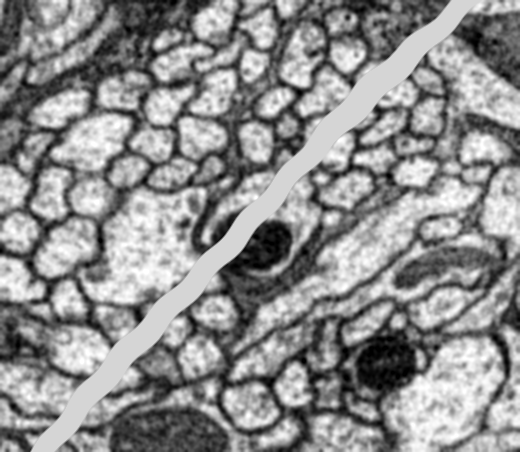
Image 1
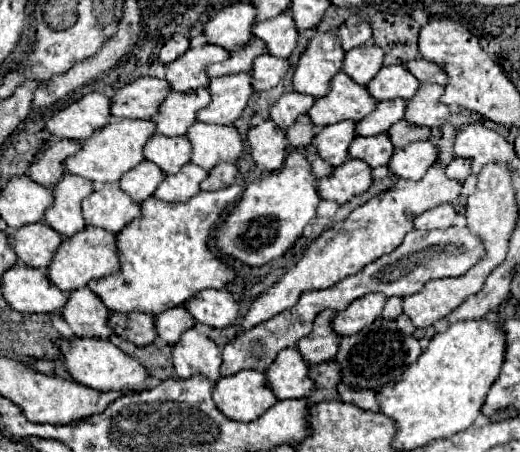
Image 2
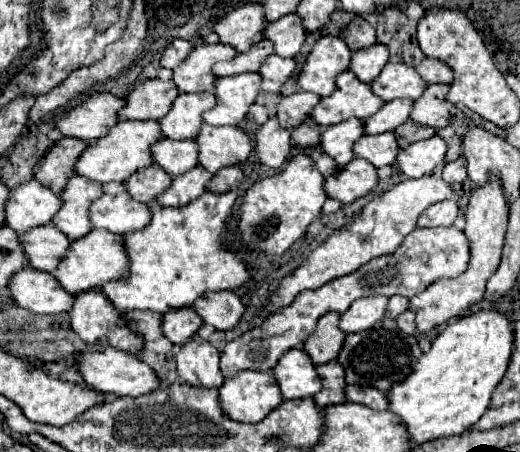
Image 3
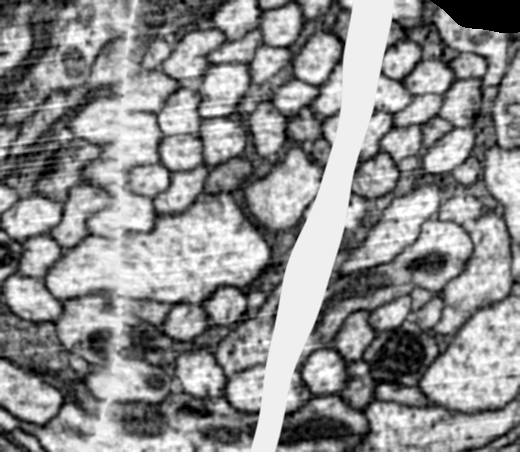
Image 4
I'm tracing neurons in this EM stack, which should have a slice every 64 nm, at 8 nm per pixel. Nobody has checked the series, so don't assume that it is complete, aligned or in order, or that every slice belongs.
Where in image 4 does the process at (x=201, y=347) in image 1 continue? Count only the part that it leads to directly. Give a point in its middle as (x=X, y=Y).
(x=202, y=376)

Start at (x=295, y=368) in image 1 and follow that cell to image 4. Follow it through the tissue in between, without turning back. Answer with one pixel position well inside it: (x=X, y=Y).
(x=324, y=372)

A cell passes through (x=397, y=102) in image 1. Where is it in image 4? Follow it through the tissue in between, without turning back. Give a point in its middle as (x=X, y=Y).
(x=429, y=77)

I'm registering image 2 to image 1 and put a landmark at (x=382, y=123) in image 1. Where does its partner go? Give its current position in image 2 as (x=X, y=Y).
(x=373, y=114)

